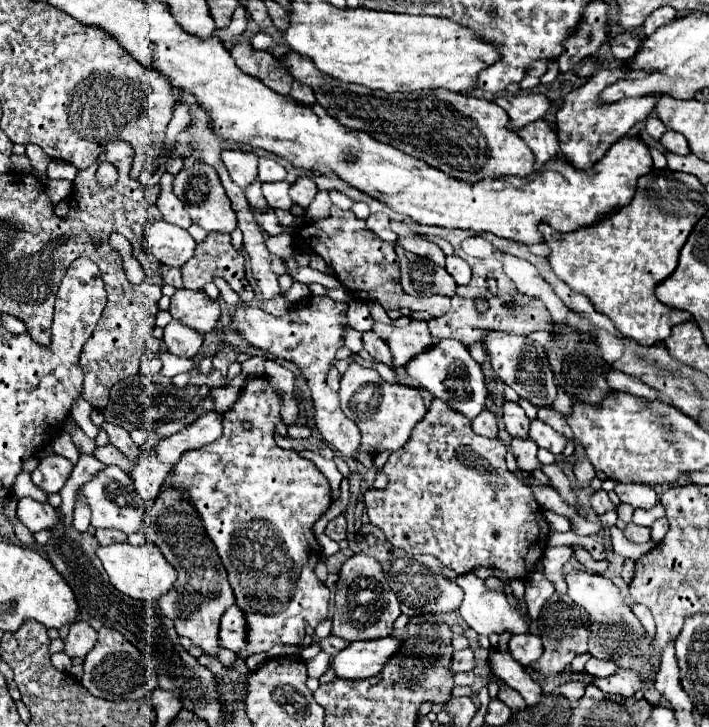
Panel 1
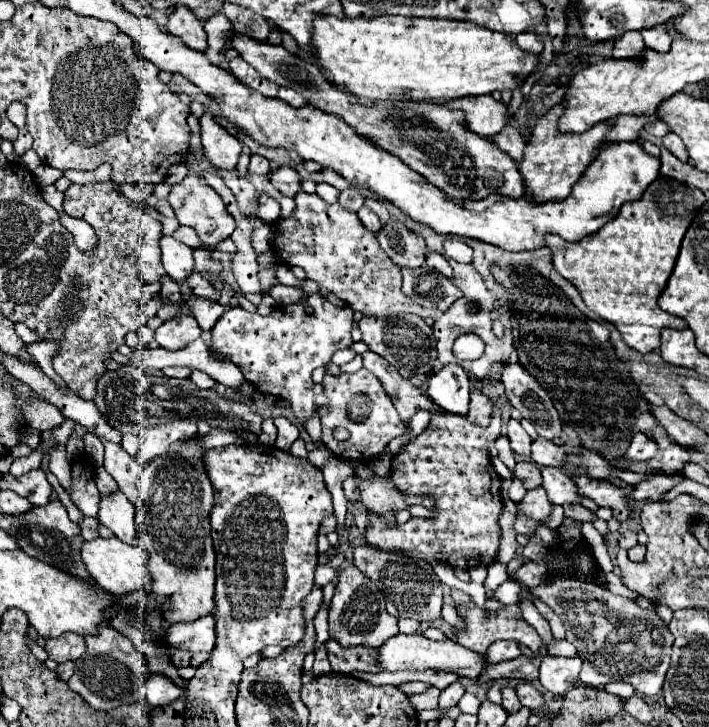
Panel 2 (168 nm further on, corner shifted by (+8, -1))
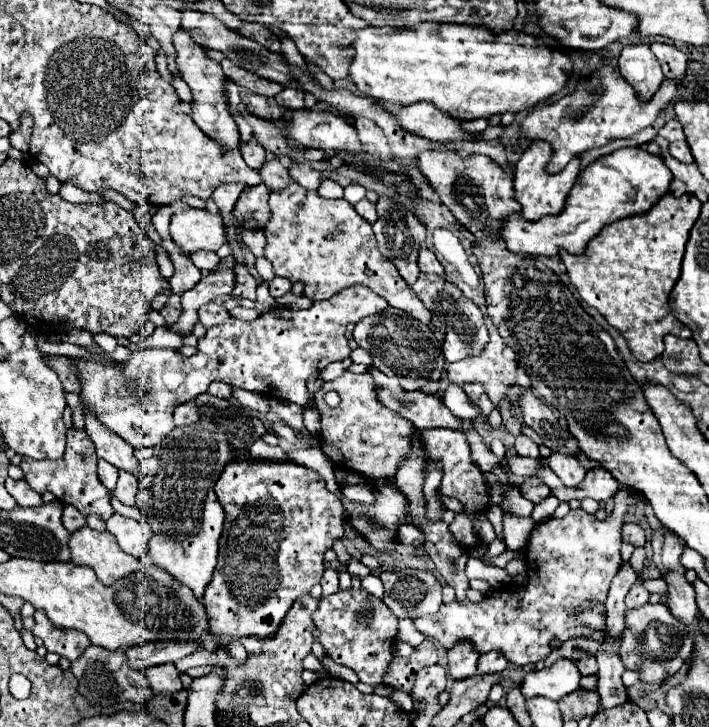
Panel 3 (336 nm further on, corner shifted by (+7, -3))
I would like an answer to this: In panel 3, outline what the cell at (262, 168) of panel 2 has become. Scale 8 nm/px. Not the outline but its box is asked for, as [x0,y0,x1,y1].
[239,137,265,169]

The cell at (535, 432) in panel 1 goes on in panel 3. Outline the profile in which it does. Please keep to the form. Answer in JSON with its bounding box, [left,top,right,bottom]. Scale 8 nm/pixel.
[547,453,587,487]

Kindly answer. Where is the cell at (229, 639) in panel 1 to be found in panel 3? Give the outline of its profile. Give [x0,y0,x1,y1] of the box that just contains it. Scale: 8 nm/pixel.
[127,643,197,671]

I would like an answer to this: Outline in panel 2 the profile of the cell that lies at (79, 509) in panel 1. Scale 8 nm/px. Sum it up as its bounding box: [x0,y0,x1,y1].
[50,445,72,491]

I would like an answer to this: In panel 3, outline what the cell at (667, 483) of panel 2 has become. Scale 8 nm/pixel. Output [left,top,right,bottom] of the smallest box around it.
[415,489,641,667]

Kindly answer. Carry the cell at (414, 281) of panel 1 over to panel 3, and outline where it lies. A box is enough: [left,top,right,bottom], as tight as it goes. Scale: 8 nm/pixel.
[413,273,489,361]

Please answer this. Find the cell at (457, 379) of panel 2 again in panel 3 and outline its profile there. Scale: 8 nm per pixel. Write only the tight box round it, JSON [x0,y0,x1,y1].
[441,385,481,419]

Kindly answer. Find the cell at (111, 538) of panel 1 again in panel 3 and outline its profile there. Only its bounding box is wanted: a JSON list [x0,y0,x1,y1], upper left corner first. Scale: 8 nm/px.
[61,505,85,533]

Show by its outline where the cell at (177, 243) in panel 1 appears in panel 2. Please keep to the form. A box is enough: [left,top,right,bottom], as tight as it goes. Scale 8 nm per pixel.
[160,235,194,283]

